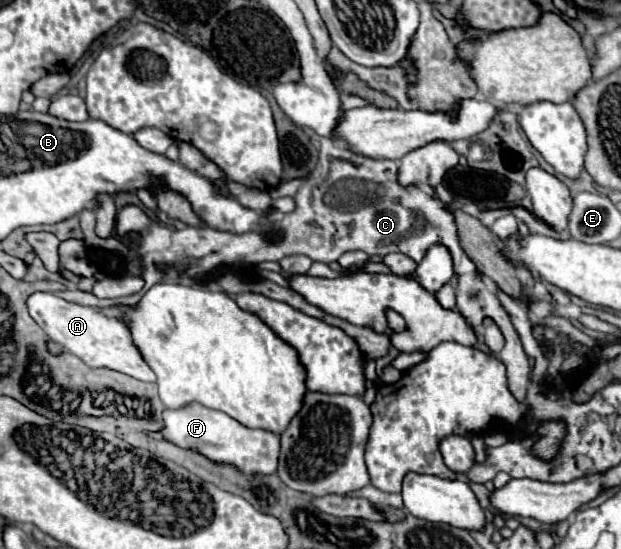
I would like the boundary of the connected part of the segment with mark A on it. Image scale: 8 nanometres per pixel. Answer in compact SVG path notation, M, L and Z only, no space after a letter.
M50 292L30 294L26 300L26 306L28 306L28 314L48 334L50 340L60 344L66 352L78 356L90 368L108 368L142 382L156 382L154 372L142 360L138 348L132 344L126 324L118 316L110 316L92 306L80 306L80 304L68 302Z

